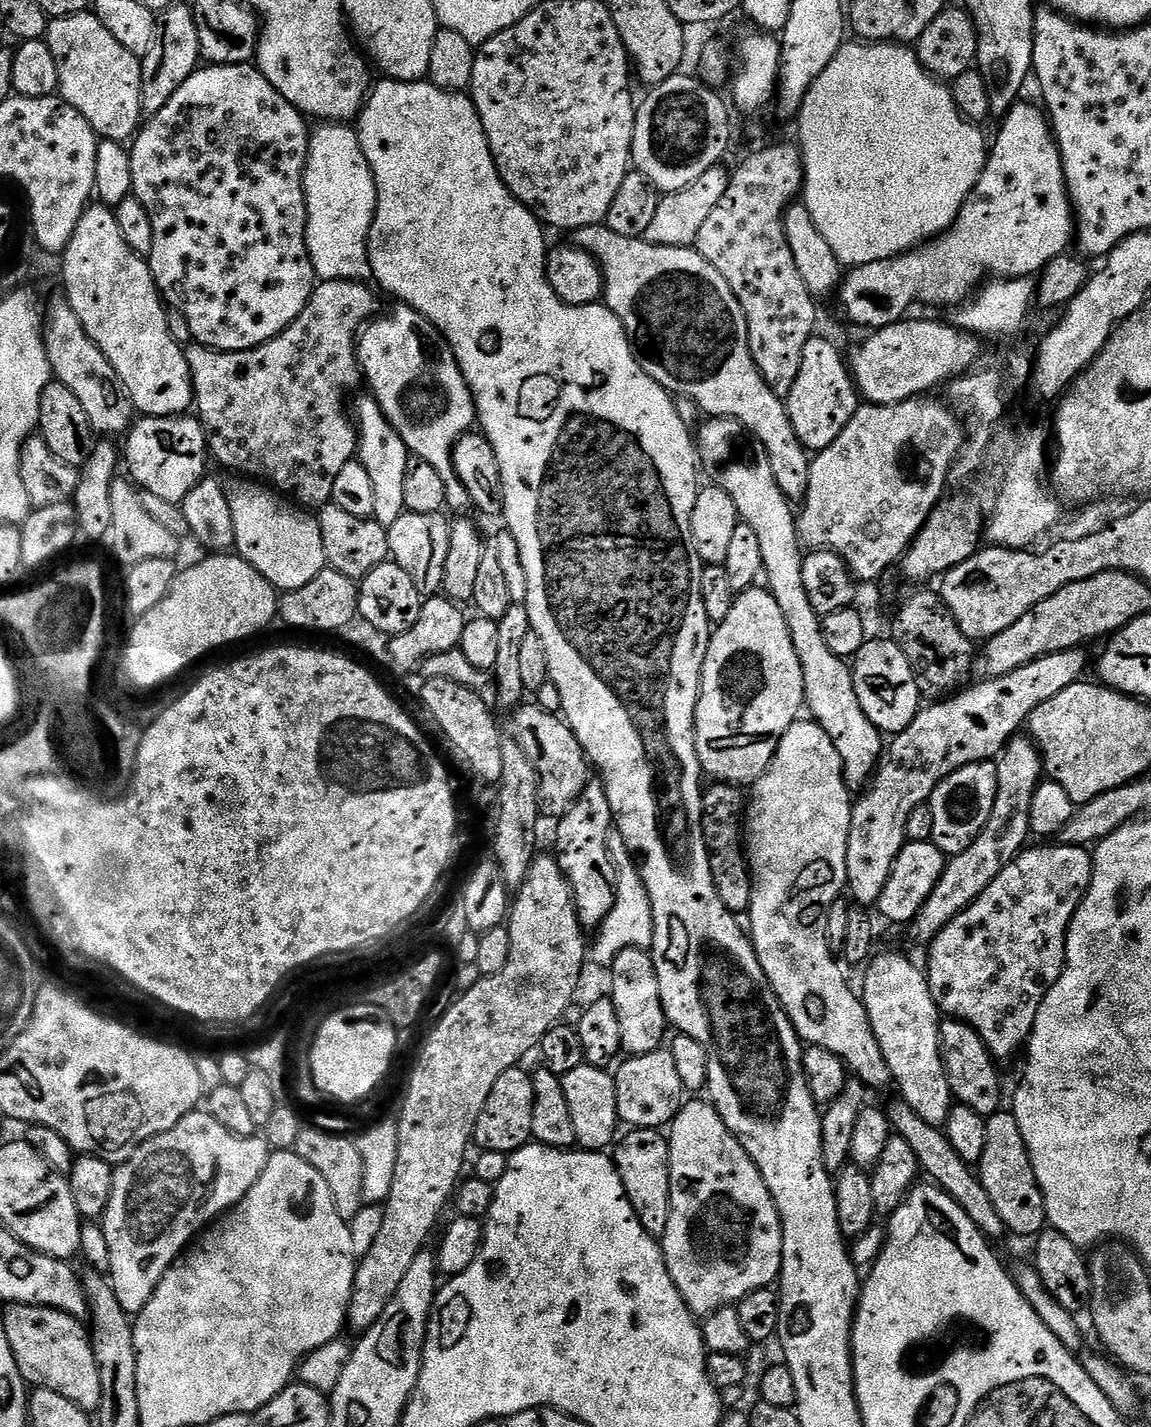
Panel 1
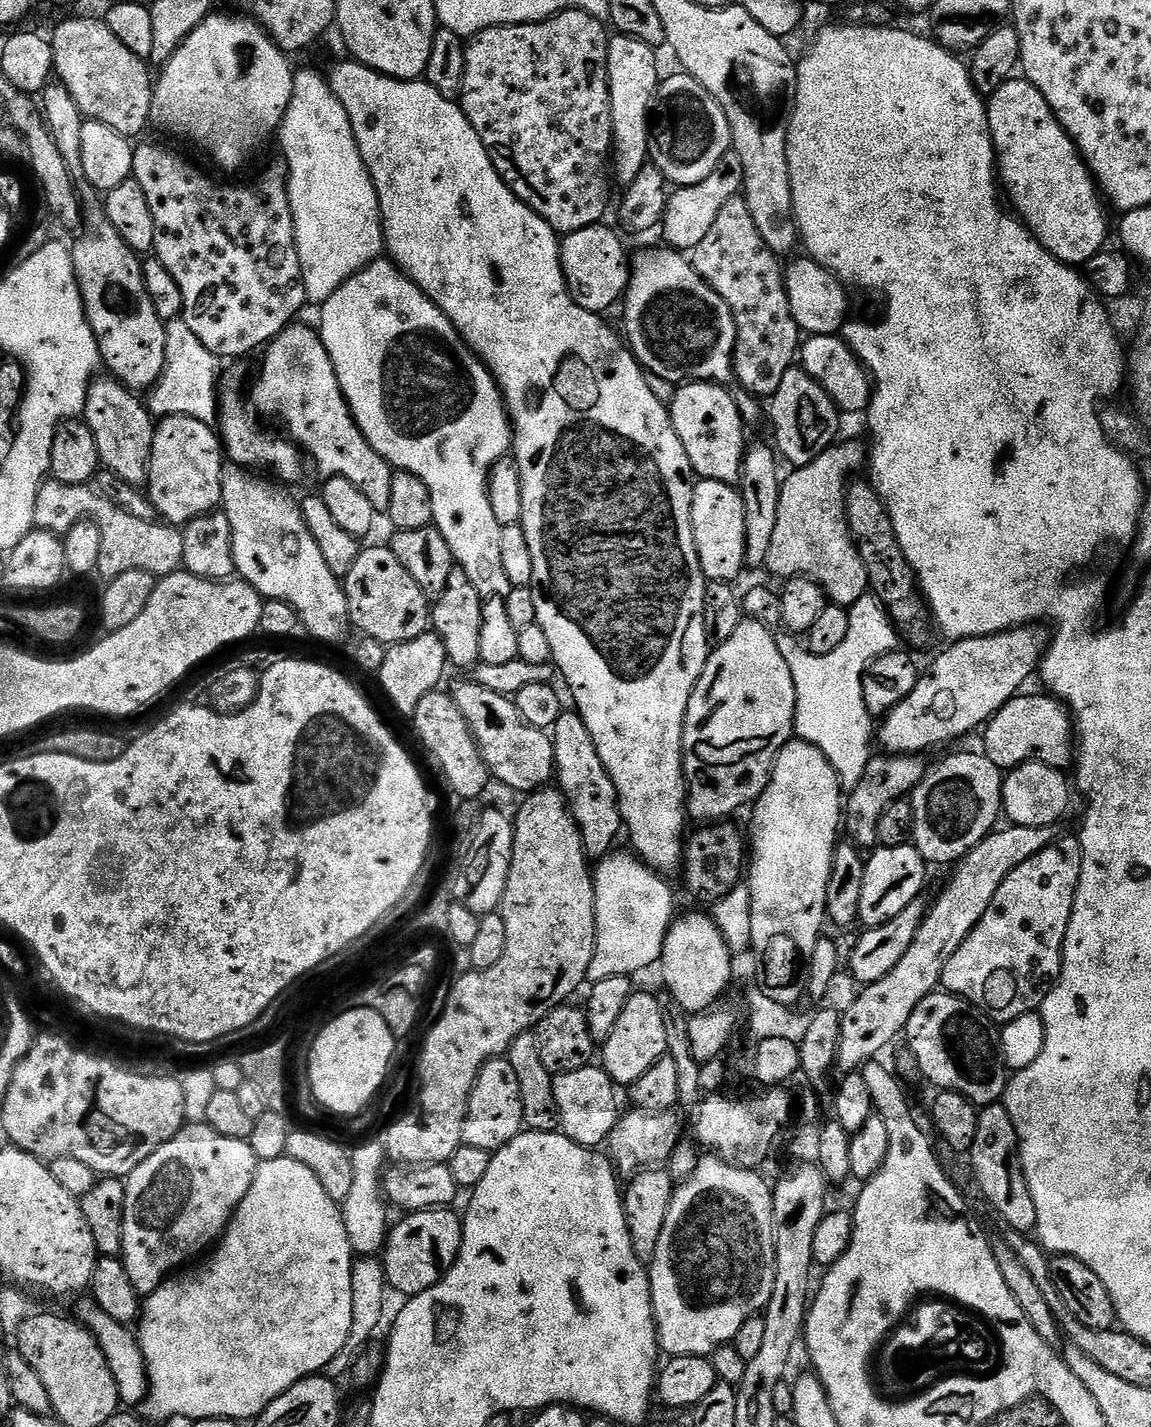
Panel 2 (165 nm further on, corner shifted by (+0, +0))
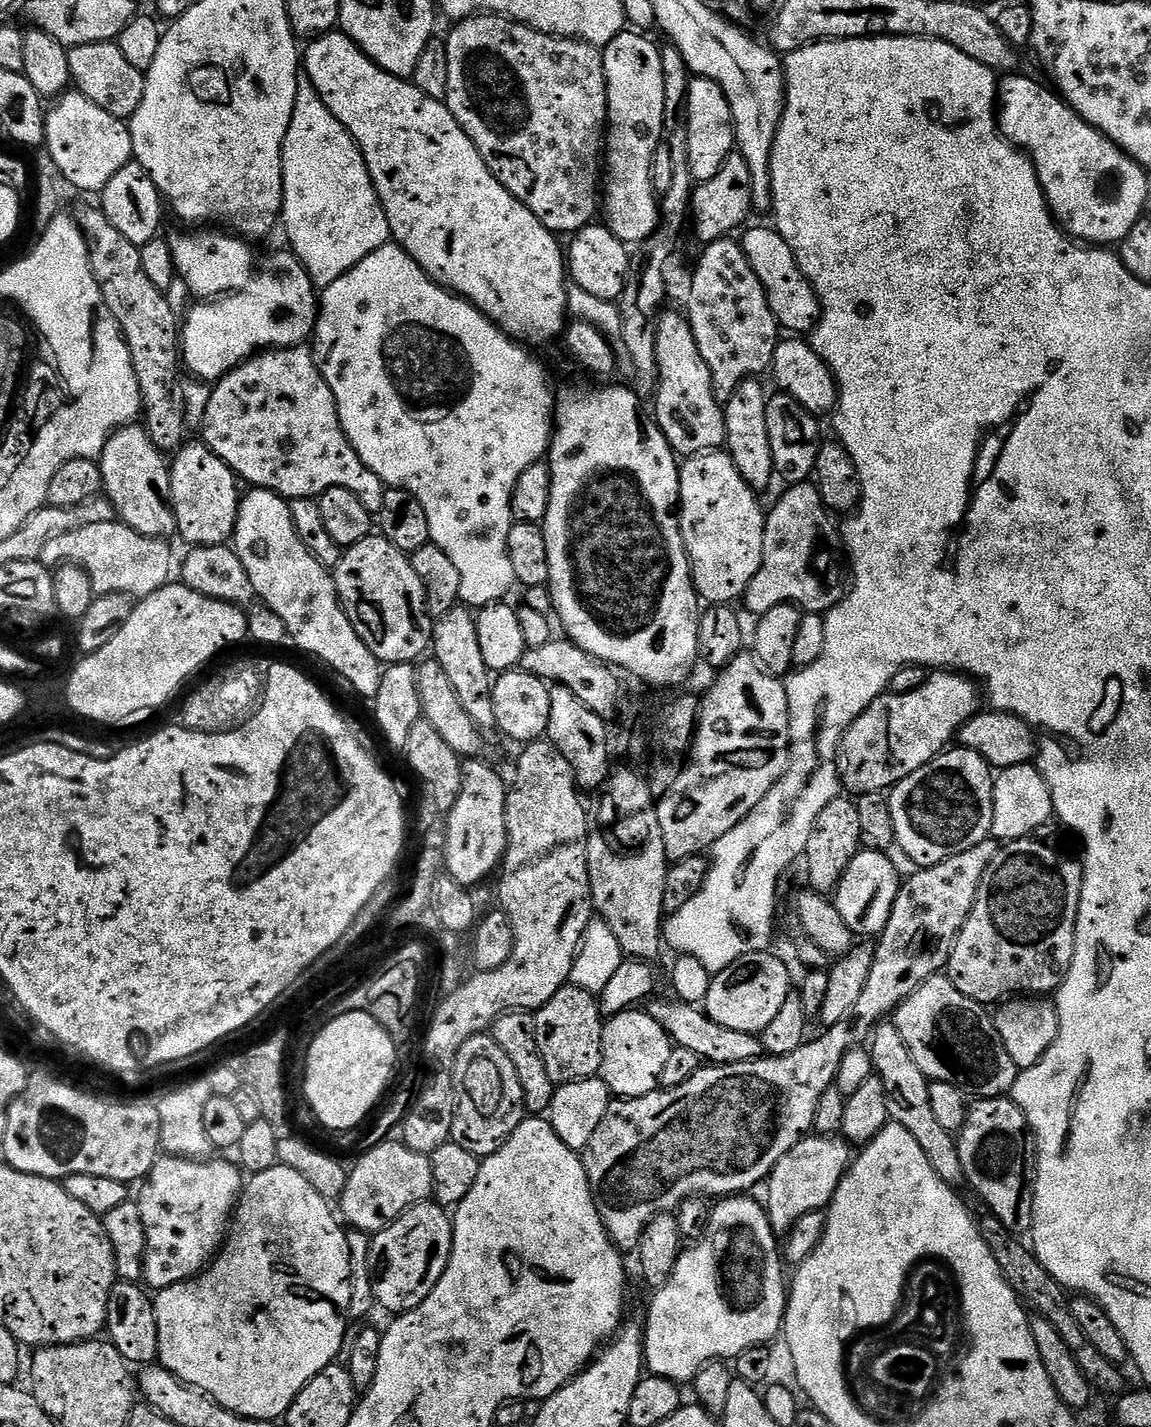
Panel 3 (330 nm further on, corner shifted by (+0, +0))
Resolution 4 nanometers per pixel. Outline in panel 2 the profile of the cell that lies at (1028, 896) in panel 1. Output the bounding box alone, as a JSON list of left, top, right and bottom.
[940,839,1080,1025]

